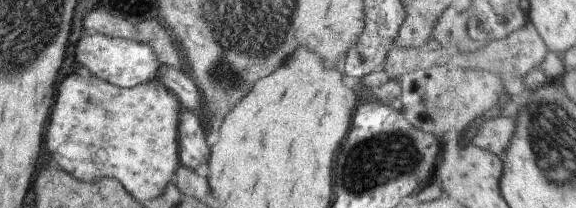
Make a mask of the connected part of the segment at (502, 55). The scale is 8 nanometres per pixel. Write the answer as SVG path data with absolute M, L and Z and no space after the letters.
M531 20L529 23L525 25L525 29L517 29L518 33L509 33L509 37L502 37L501 41L493 41L493 45L485 45L485 49L477 49L477 53L470 59L475 68L497 74L503 81L507 93L515 99L519 99L525 92L526 74L540 67L550 51Z

